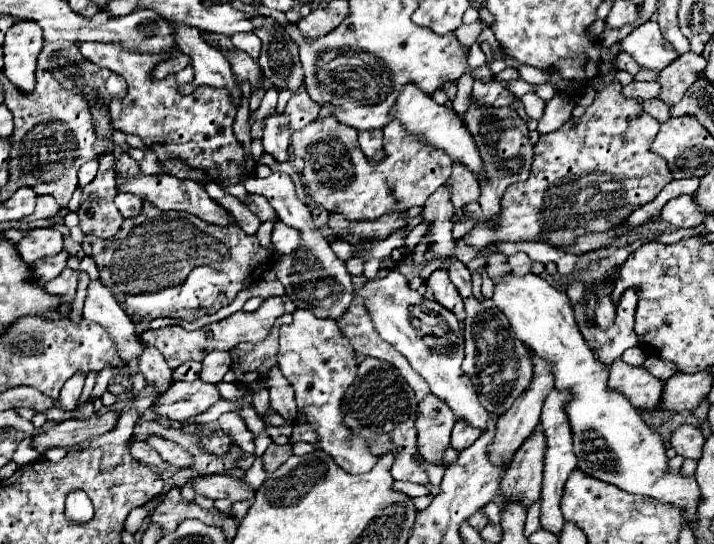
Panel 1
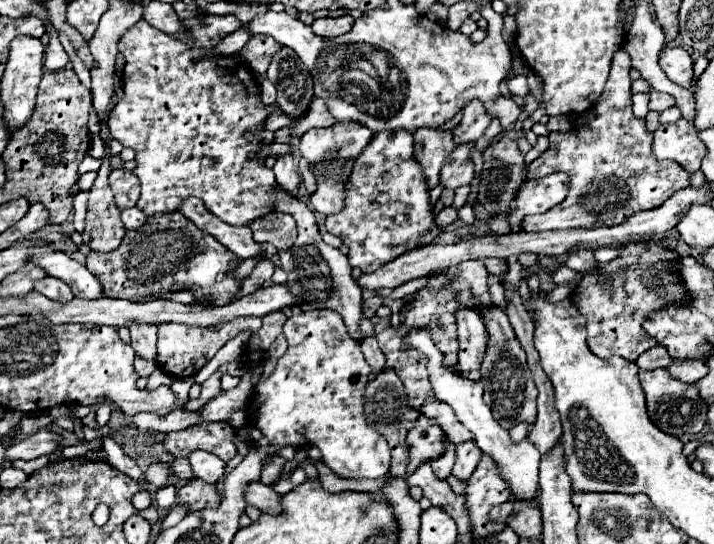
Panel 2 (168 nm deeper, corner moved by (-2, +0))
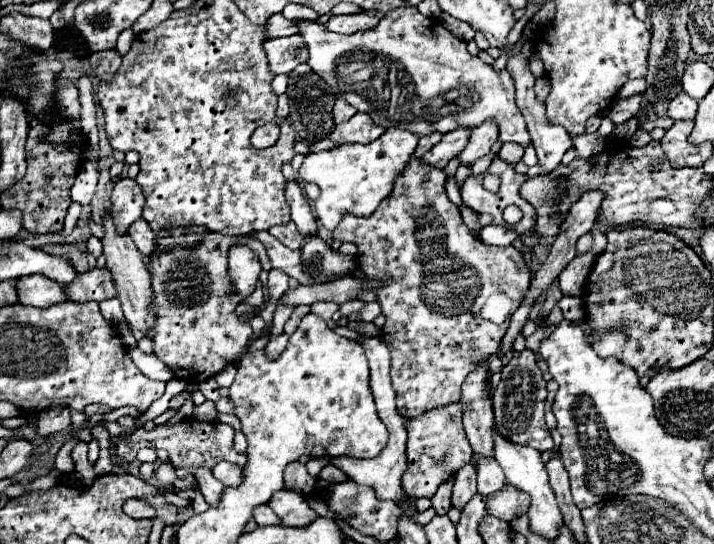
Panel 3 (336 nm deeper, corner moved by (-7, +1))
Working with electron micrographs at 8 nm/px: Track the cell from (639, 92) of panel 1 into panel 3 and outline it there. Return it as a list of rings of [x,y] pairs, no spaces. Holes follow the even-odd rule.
[[[679,93],[671,103],[669,103],[669,117],[679,121],[679,119],[695,119],[697,115],[697,101],[691,99],[687,93]]]

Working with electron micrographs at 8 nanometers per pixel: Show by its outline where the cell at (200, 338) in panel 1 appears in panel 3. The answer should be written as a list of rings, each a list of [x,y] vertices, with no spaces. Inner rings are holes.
[[[207,233],[197,247],[171,247],[165,251],[155,251],[149,257],[149,273],[151,273],[151,289],[153,289],[153,305],[151,311],[155,315],[155,327],[147,333],[147,337],[153,341],[155,355],[171,367],[177,379],[183,379],[185,383],[201,383],[211,377],[215,377],[219,371],[223,371],[227,365],[235,363],[235,359],[247,351],[249,339],[253,330],[248,320],[243,321],[236,313],[237,306],[242,302],[234,288],[234,284],[227,273],[227,251],[231,245],[237,243],[249,243],[249,247],[261,249],[261,263],[263,269],[271,269],[271,261],[267,257],[267,251],[263,243],[259,243],[255,237],[229,237],[219,233]]]

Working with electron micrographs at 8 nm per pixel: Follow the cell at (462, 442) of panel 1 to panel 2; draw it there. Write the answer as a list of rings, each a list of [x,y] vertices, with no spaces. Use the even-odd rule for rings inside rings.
[[[474,440],[460,442],[456,446],[456,464],[454,464],[452,474],[458,480],[468,480],[472,476],[472,472],[476,470],[480,456],[482,456],[482,450],[478,450],[478,444]]]

